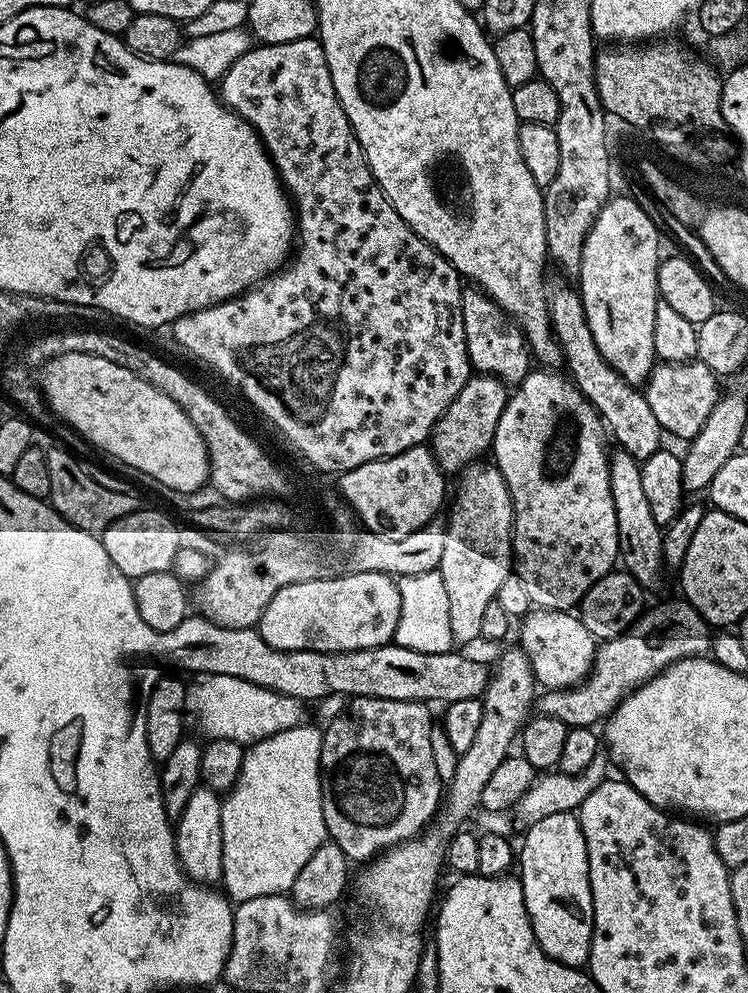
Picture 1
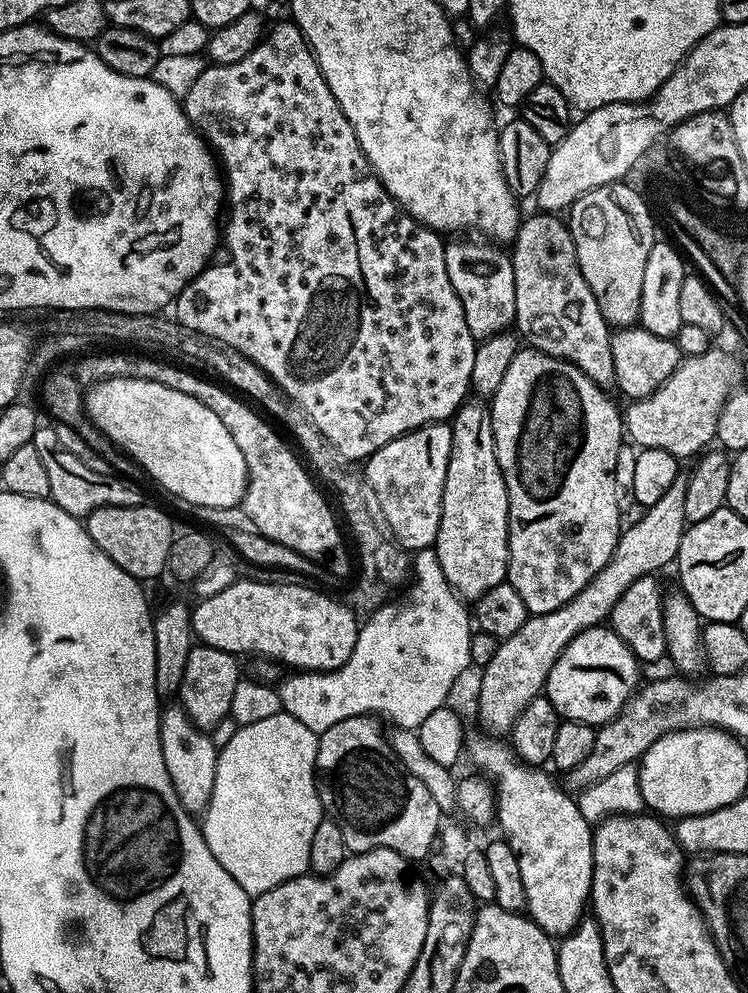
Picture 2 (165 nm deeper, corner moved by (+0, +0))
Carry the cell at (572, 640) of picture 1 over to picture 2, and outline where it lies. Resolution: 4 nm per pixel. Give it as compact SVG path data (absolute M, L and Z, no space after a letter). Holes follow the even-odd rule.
M611 627L587 628L569 642L558 662L554 662L546 685L548 701L565 720L593 726L606 724L622 711L641 683L639 667L635 654Z

